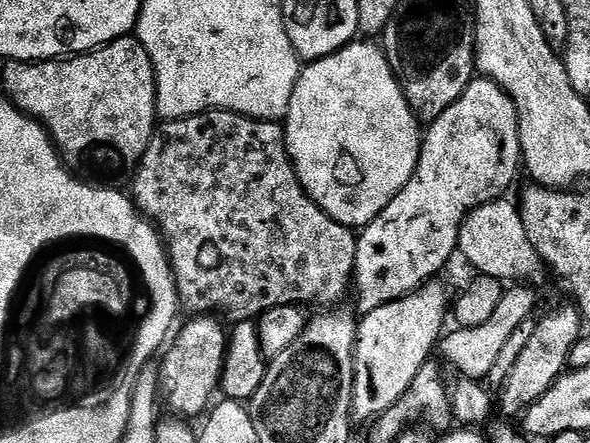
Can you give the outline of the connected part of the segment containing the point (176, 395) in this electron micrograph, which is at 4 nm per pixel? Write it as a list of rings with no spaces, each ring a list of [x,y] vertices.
[[[196,316],[188,320],[183,329],[174,336],[168,346],[164,363],[160,364],[160,386],[174,414],[181,417],[197,415],[210,404],[212,393],[218,390],[220,373],[227,350],[228,334],[226,328],[214,316]]]

